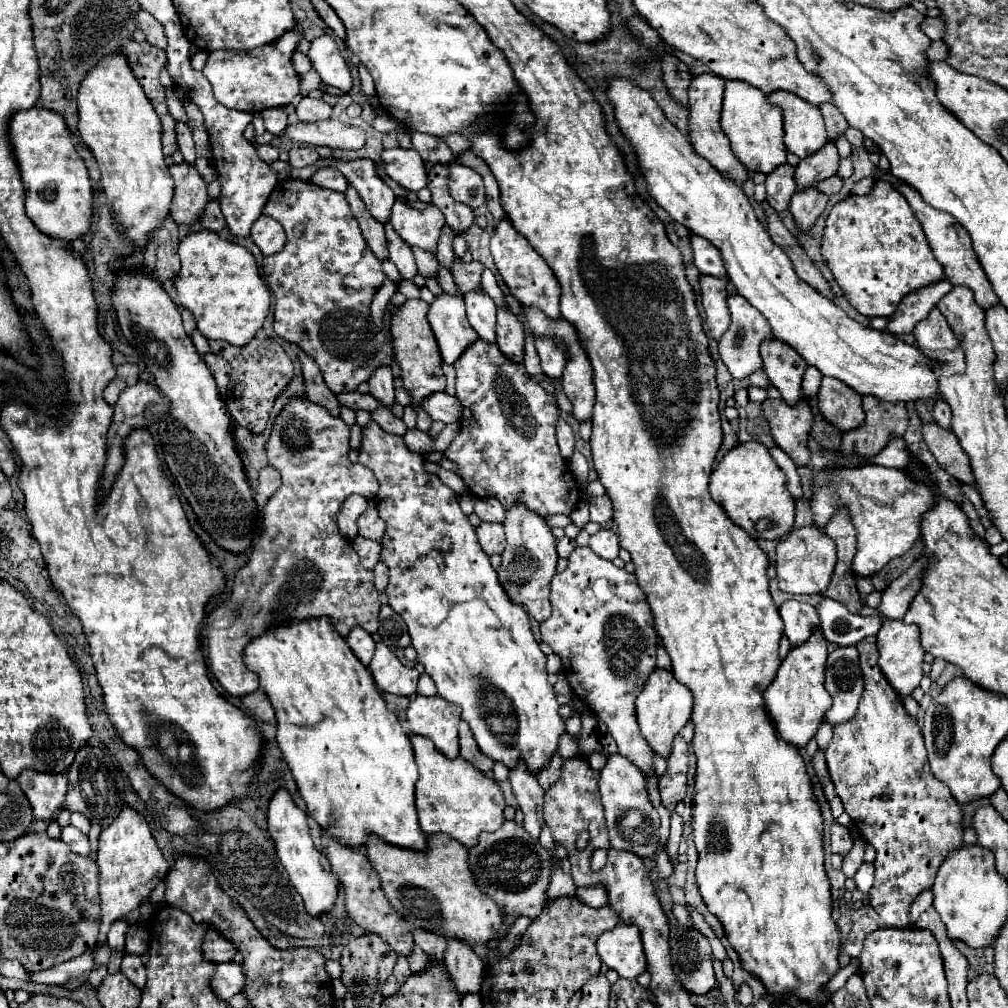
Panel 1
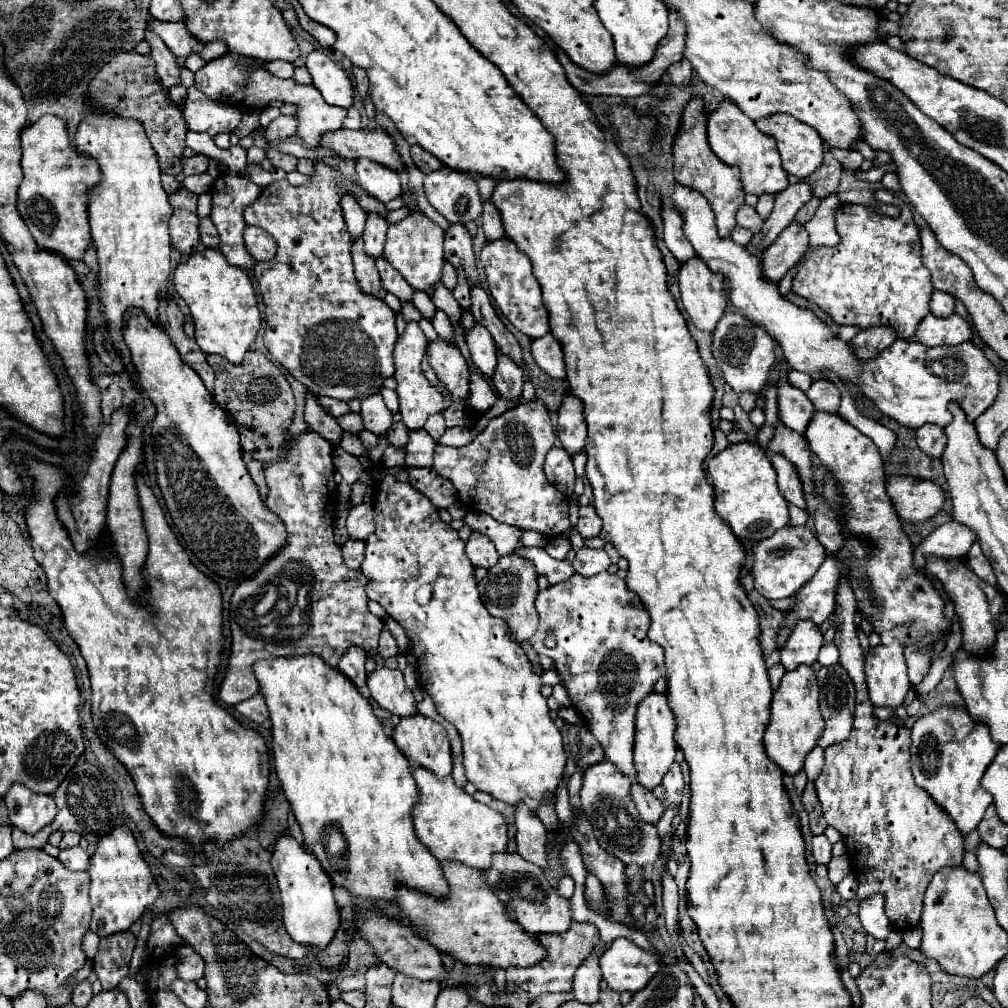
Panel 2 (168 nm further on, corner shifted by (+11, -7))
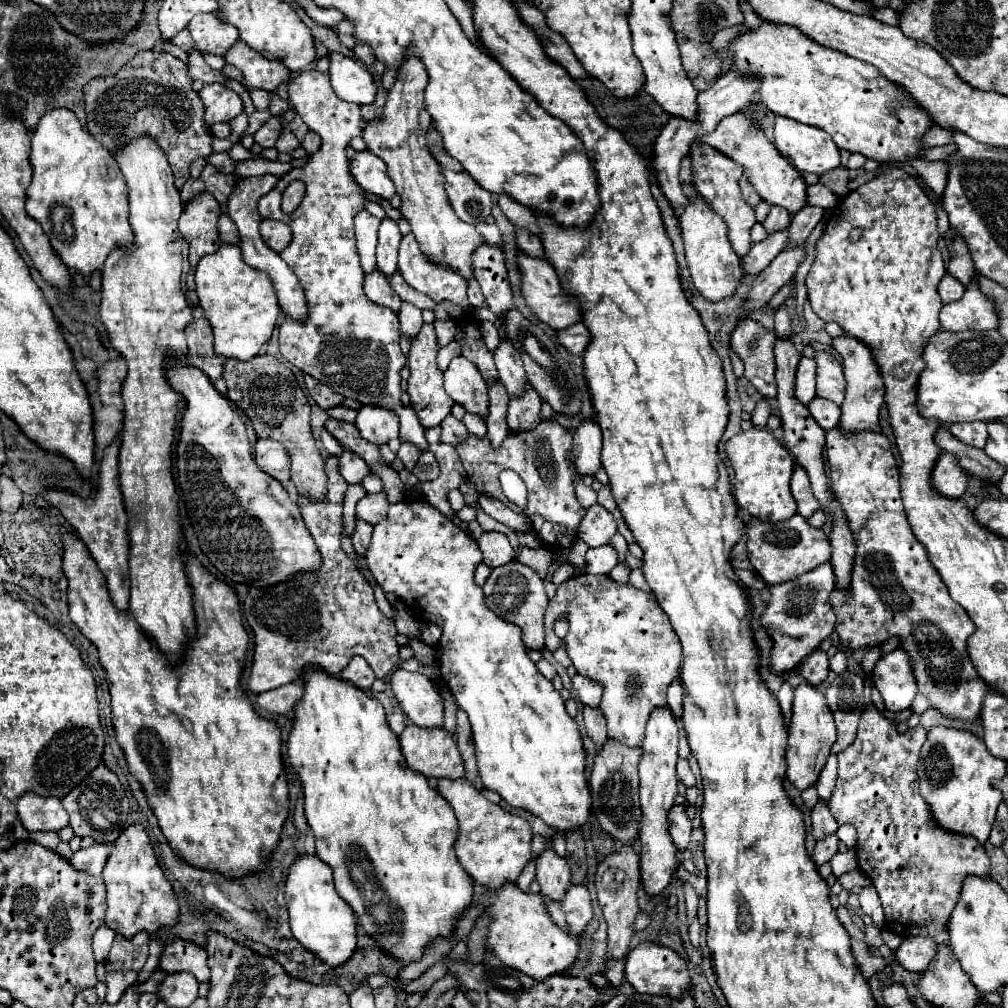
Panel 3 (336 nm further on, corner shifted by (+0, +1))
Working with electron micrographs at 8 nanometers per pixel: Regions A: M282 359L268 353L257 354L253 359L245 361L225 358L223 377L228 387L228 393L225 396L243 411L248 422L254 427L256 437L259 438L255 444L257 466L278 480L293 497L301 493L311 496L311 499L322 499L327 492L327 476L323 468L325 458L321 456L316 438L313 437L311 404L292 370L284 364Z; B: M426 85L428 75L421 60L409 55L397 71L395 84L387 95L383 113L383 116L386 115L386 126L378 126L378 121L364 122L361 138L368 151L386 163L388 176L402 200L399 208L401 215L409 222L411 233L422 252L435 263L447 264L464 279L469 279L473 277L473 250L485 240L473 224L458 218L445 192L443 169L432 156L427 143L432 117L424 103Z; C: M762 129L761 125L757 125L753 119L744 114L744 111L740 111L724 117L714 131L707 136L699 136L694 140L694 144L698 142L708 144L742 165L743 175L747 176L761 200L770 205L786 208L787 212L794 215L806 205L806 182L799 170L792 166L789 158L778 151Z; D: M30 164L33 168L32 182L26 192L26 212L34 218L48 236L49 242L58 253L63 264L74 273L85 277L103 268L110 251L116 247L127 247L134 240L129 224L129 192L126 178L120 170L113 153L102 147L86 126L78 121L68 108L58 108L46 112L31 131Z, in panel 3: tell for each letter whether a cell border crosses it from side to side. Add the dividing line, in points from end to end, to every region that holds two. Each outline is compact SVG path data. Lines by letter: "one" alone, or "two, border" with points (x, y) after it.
A: two, border (259, 439), (261, 437), (274, 439), (287, 452), (289, 476), (298, 493)
B: one
C: one
D: one

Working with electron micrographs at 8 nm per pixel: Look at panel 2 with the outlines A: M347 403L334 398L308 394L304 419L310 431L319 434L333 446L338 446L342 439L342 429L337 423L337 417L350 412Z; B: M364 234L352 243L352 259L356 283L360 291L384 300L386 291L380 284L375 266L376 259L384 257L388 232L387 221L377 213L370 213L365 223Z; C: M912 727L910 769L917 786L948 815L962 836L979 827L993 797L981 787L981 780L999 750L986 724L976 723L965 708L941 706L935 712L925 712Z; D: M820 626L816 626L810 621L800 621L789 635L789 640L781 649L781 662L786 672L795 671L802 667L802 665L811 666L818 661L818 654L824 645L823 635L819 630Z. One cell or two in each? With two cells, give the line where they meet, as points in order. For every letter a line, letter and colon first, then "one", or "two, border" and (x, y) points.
A: two, border (316, 396), (315, 399), (319, 405), (336, 419)
B: two, border (362, 237), (363, 250), (371, 258), (375, 259)
C: one
D: one

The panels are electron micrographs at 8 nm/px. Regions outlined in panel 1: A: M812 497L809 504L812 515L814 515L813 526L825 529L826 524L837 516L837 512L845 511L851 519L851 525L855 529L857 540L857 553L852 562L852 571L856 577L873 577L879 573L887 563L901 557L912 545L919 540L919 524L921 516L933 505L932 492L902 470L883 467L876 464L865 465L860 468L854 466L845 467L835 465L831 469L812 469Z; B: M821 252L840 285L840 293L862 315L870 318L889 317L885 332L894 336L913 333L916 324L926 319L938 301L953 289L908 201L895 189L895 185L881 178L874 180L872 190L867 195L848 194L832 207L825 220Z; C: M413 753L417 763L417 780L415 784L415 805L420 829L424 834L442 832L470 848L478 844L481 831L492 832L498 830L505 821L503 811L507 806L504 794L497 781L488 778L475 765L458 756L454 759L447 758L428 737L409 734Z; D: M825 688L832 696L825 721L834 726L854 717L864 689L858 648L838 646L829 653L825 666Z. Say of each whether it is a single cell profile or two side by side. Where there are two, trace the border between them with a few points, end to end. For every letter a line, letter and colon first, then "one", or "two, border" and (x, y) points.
A: one
B: two, border (944, 278), (942, 277), (920, 288), (911, 290), (898, 303), (890, 317)
C: one
D: one

